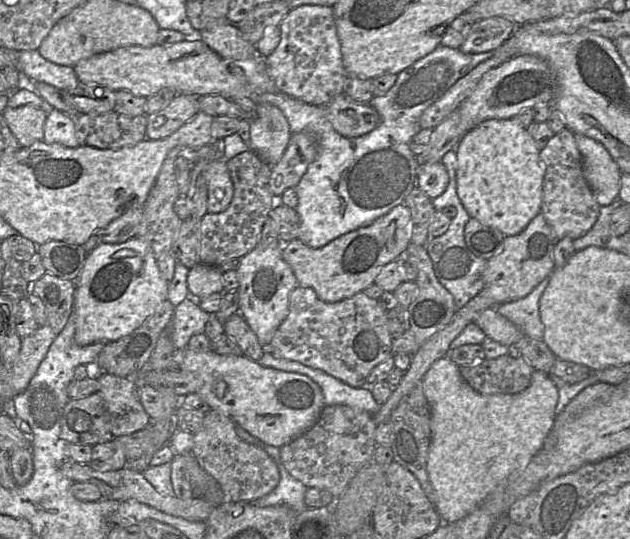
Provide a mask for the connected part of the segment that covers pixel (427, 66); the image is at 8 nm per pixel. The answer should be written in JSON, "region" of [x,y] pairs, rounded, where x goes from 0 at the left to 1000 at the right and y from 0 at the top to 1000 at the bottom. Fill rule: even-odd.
{"region":[[[695,83],[695,87],[690,89],[684,98],[662,111],[657,119],[651,121],[649,124],[638,130],[633,137],[630,137],[629,139],[630,147],[625,158],[614,169],[613,174],[606,178],[594,178],[587,186],[584,193],[590,197],[592,200],[595,200],[597,206],[600,208],[602,230],[589,245],[579,250],[570,252],[570,254],[549,254],[540,249],[538,245],[535,245],[529,237],[522,223],[519,221],[514,197],[498,197],[498,195],[486,193],[476,186],[470,186],[444,171],[419,173],[406,180],[400,180],[400,184],[408,193],[427,191],[441,199],[448,206],[451,215],[454,217],[463,249],[475,247],[475,245],[489,245],[489,247],[497,249],[503,258],[503,265],[505,265],[503,289],[500,297],[489,308],[486,321],[481,325],[476,338],[468,347],[468,353],[473,362],[473,378],[468,388],[473,399],[476,401],[476,410],[478,410],[473,443],[478,445],[486,455],[489,455],[490,458],[510,460],[519,455],[522,449],[525,449],[532,442],[537,442],[538,438],[549,434],[567,423],[571,423],[575,419],[581,419],[590,414],[592,410],[595,410],[597,406],[600,406],[602,403],[614,397],[625,384],[635,378],[640,378],[644,364],[651,358],[651,354],[659,345],[662,345],[662,321],[663,321],[665,304],[662,299],[662,289],[659,289],[656,282],[651,278],[651,262],[654,254],[668,241],[665,224],[667,224],[667,217],[670,210],[683,195],[686,195],[692,186],[695,186],[705,173],[708,173],[730,145],[738,141],[752,124],[756,124],[762,115],[775,109],[783,100],[783,96],[784,95],[773,95],[773,96],[756,98],[756,100],[741,100],[741,98],[735,98],[729,89],[724,91],[724,89],[714,89],[714,87]]]}

